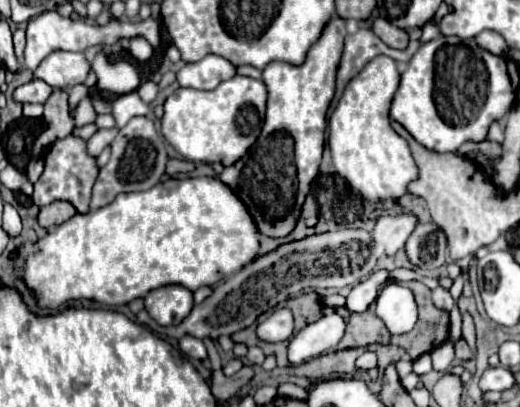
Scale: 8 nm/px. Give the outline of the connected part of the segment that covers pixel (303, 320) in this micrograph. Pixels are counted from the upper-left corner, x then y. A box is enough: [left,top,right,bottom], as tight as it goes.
[280,294,324,332]

